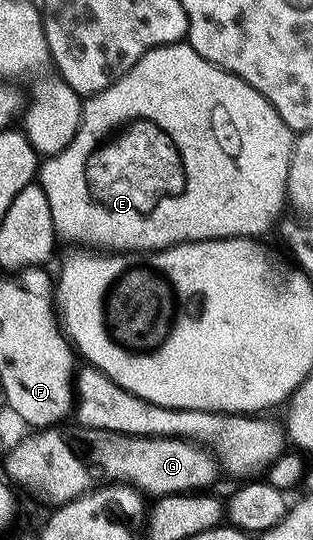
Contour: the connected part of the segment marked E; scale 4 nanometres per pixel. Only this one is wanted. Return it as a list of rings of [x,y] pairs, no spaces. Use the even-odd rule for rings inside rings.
[[[179,41],[176,43],[165,43],[163,47],[152,49],[148,53],[144,53],[144,57],[140,57],[140,61],[136,61],[136,65],[132,65],[132,69],[128,69],[126,75],[121,75],[116,82],[108,85],[108,89],[104,89],[100,93],[89,96],[82,105],[82,120],[76,129],[76,137],[72,137],[72,141],[58,155],[51,155],[39,166],[36,176],[37,182],[41,183],[44,193],[48,197],[48,205],[52,209],[52,221],[54,222],[54,234],[59,240],[67,239],[70,243],[83,243],[83,248],[97,249],[102,253],[145,253],[148,251],[162,251],[165,247],[175,247],[178,243],[199,243],[201,239],[233,239],[235,237],[262,237],[262,234],[279,220],[278,214],[282,211],[282,206],[287,206],[286,198],[286,182],[288,181],[288,169],[290,168],[290,158],[294,152],[295,132],[291,131],[288,125],[284,125],[284,121],[280,117],[280,113],[276,113],[274,106],[266,100],[260,93],[256,93],[256,89],[252,89],[252,85],[248,85],[240,77],[236,77],[232,73],[228,73],[224,69],[220,69],[215,63],[209,63],[204,57],[200,57],[200,53],[196,53],[196,49],[190,47],[189,42]]]

